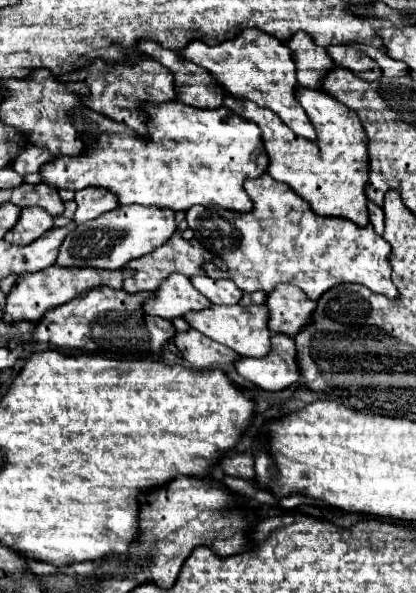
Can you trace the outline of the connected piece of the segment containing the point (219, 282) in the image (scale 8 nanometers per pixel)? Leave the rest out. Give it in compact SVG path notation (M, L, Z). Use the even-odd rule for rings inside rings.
M200 275L192 277L190 281L214 305L234 305L244 295L230 279L210 279L206 275Z

